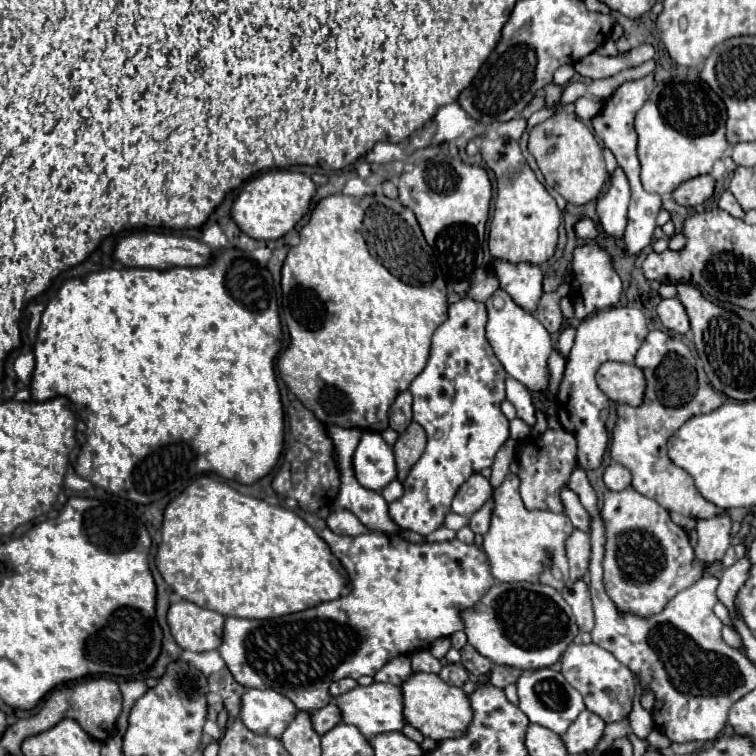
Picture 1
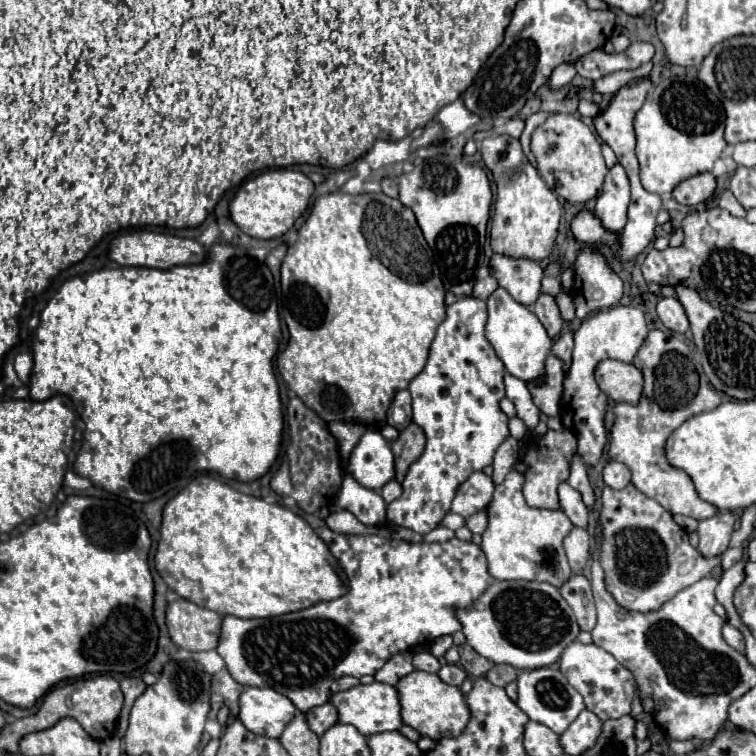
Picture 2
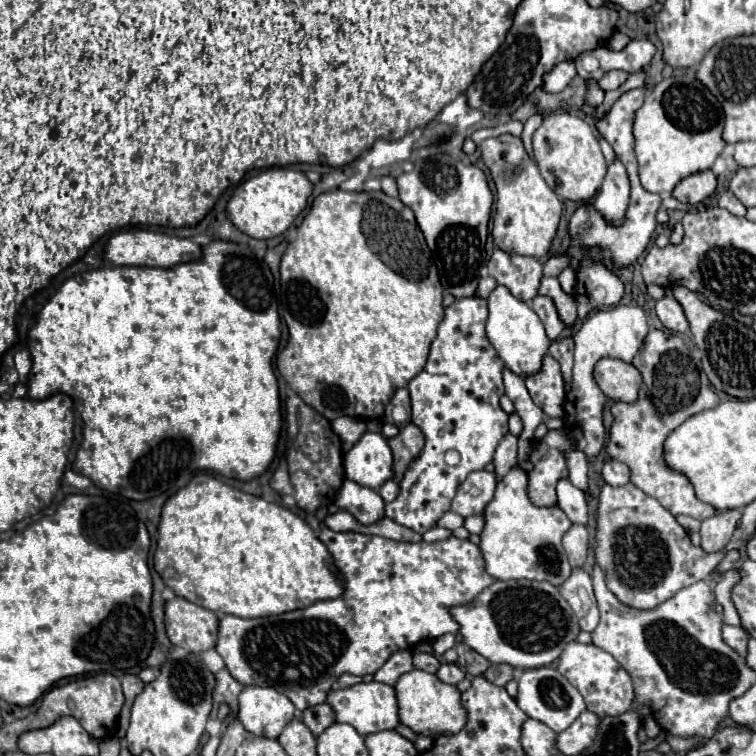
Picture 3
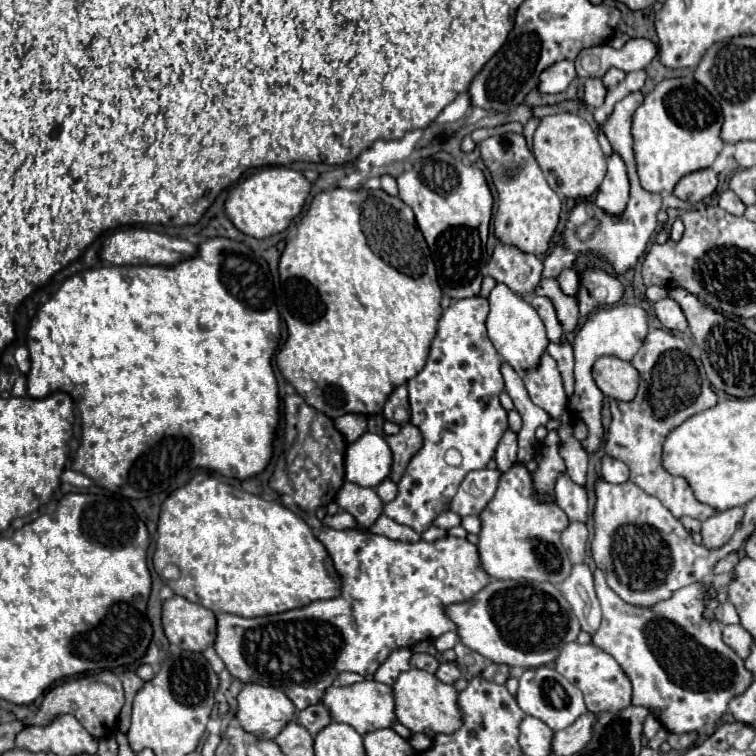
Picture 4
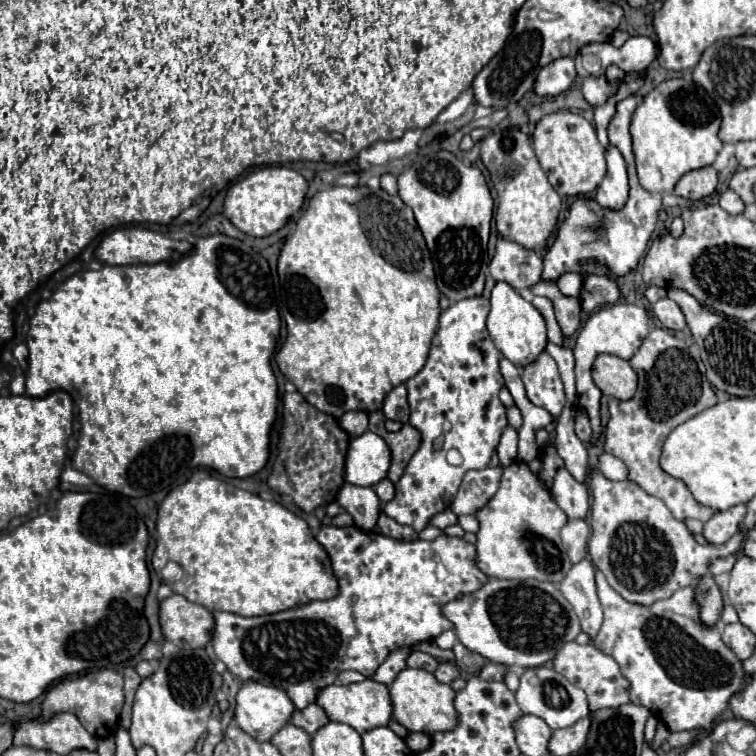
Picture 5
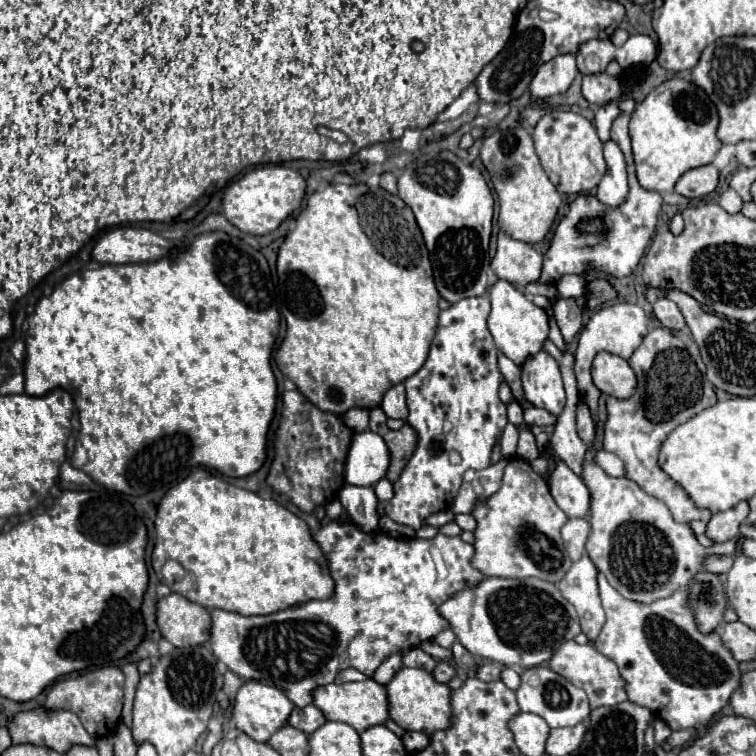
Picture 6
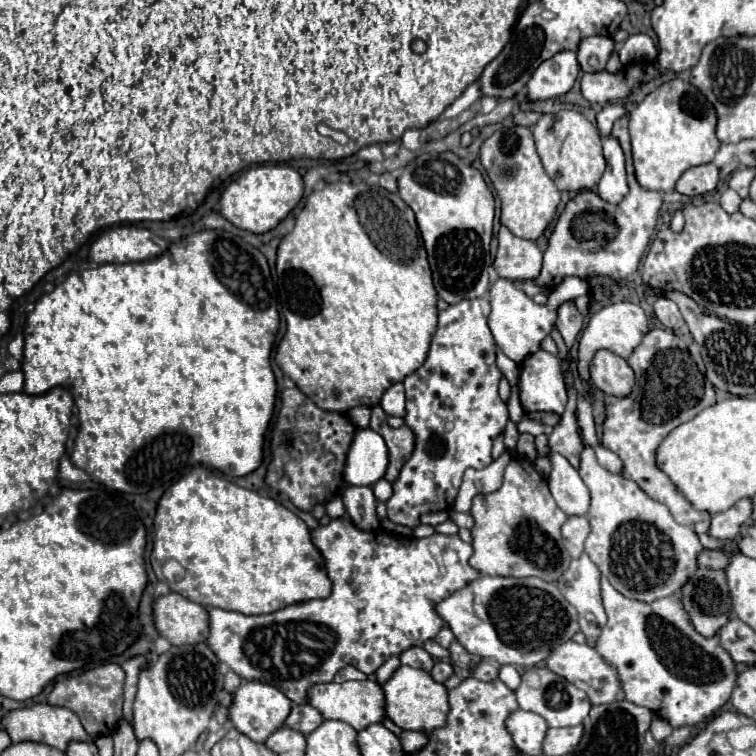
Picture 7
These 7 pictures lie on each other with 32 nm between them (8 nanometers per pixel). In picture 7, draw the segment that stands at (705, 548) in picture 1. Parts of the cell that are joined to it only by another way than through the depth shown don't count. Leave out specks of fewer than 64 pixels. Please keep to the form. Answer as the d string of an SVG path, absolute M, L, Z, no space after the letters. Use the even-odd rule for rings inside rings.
M742 498L730 510L714 514L710 524L710 536L718 540L732 540L738 536L740 526L752 518L752 500Z

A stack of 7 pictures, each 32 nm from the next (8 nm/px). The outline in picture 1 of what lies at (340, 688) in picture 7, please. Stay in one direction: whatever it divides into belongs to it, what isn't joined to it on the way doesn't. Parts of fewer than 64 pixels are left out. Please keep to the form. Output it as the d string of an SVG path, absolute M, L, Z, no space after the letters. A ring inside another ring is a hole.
M372 682L370 686L356 686L340 696L336 696L334 704L340 708L342 722L356 726L366 738L372 738L382 732L402 730L402 726L406 724L404 716L402 716L402 692L398 686L392 686L392 684Z

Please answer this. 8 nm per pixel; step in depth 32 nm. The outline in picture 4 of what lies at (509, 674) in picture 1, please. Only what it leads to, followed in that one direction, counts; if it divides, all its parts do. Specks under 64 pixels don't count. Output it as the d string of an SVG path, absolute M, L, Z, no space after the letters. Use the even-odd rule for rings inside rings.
M488 664L480 676L482 676L484 680L504 684L506 678L508 678L508 674L510 674L510 668L508 668L506 664Z

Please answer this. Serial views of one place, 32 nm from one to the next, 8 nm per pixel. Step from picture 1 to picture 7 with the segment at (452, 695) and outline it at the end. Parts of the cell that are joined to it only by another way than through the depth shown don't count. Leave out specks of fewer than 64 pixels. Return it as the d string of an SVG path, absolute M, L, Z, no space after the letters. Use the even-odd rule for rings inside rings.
M400 666L392 674L392 678L382 684L382 690L384 690L384 712L402 730L430 732L444 724L448 714L448 690L444 688L444 684L434 682L428 672L410 666Z

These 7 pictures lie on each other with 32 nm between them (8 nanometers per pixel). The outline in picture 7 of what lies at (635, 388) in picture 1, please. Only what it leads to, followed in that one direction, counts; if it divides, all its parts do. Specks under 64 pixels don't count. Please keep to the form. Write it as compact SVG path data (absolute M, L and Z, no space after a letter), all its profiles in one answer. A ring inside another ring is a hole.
M598 350L590 362L590 382L612 396L628 396L634 384L634 372L624 358L610 350Z

